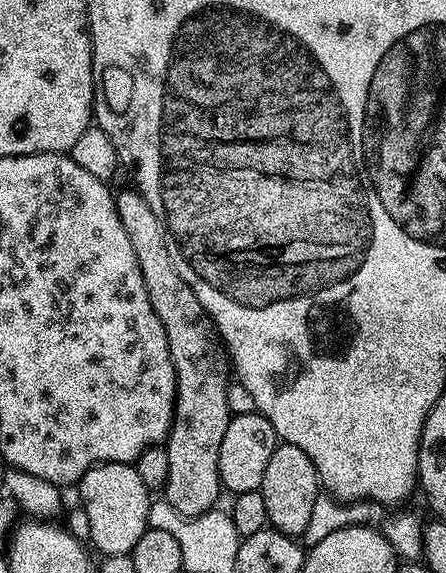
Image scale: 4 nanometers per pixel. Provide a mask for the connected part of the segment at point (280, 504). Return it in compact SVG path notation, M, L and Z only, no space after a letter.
M287 442L277 446L272 452L272 460L268 460L261 492L264 508L268 508L268 523L273 529L291 536L305 535L308 520L312 520L312 507L320 496L318 473L312 460L308 460L308 452L300 452L300 448Z

